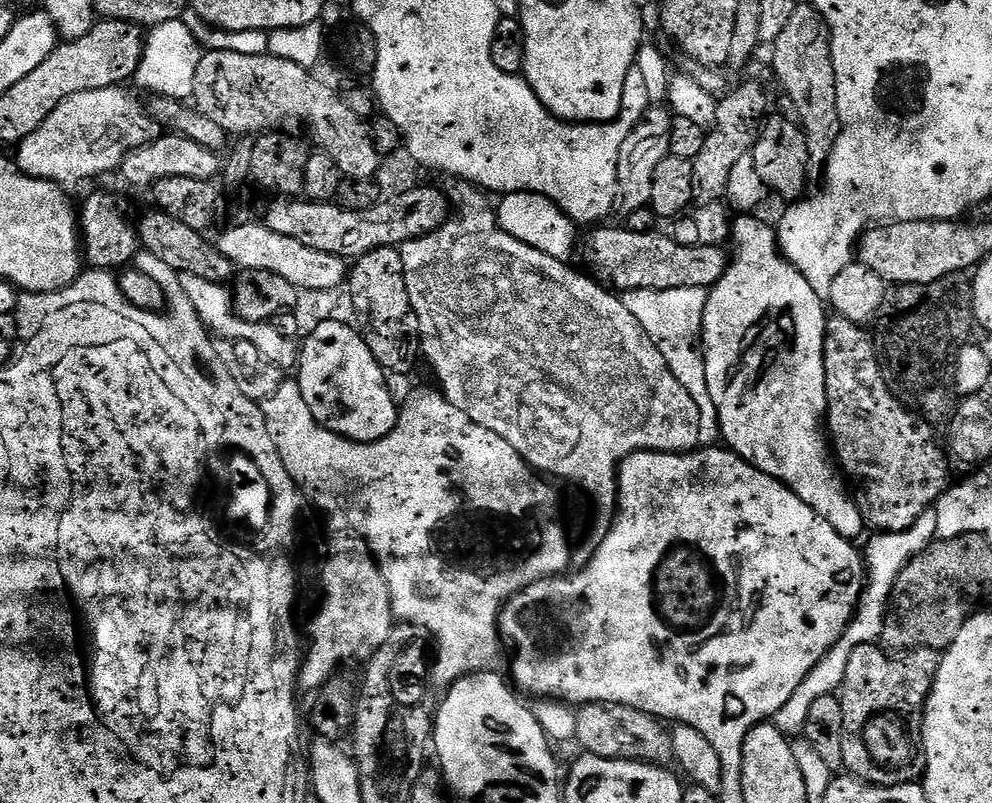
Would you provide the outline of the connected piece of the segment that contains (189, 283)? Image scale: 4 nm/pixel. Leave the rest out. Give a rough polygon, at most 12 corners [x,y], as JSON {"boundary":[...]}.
{"boundary":[[180,273],[198,318],[221,340],[245,340],[285,370],[298,344],[272,323],[246,322],[225,285]]}

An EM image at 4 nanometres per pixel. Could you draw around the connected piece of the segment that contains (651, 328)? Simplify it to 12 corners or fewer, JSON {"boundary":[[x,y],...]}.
{"boundary":[[709,289],[634,290],[626,310],[658,346],[700,419],[700,443],[721,439],[706,386]]}

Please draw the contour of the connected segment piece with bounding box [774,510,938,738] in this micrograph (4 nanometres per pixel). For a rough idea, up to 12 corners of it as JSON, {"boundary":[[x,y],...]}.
{"boundary":[[929,510],[900,532],[871,537],[852,621],[775,714],[799,737],[810,706],[833,695],[850,654],[884,629],[898,574],[937,539]]}

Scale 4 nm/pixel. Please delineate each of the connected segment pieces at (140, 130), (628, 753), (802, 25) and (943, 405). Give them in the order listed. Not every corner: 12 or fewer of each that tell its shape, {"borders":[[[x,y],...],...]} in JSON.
{"borders":[[[116,85],[70,95],[17,145],[61,186],[119,169],[162,132]],[[621,704],[576,712],[575,743],[598,758],[668,766],[671,731]],[[800,3],[770,52],[800,115],[808,163],[840,133],[832,32]],[[972,280],[898,284],[874,321],[886,386],[926,423],[956,410]]]}

